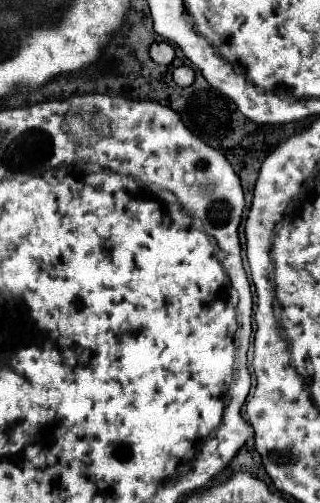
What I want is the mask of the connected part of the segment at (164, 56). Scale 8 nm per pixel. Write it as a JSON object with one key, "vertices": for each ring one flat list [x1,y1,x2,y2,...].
{"vertices":[[152,42,150,58,158,64,170,64,174,60,174,48,168,42]]}

